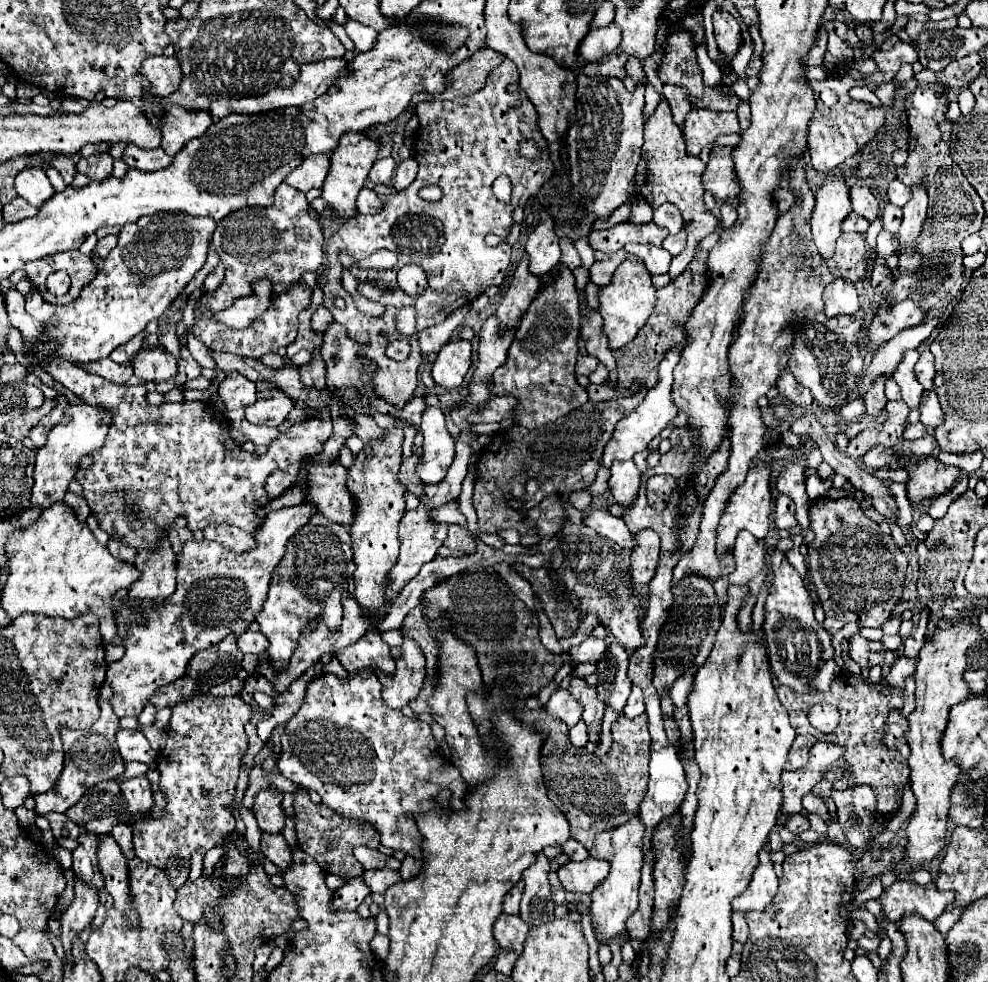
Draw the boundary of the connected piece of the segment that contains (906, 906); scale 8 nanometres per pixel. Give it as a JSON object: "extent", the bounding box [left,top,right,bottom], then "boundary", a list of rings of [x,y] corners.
{"extent":[877,880,955,922],"boundary":[[[905,880],[891,884],[877,898],[877,902],[885,912],[885,918],[891,922],[899,922],[903,914],[909,914],[909,912],[917,912],[925,920],[935,922],[935,918],[941,916],[945,906],[951,904],[953,900],[955,896],[951,892],[941,894],[939,890],[935,890],[933,884],[919,886],[915,882],[905,882]]]}

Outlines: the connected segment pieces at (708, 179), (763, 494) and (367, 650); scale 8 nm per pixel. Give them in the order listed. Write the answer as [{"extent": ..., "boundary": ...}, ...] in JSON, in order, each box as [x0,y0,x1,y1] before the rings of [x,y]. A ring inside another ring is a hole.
[{"extent":[703,148,741,202],"boundary":[[[715,148],[711,152],[711,160],[703,174],[703,186],[713,192],[713,196],[721,202],[735,200],[741,194],[741,184],[735,176],[735,166],[731,158],[731,148]]]},{"extent":[717,464,773,554],"boundary":[[[759,464],[757,468],[751,468],[747,474],[747,480],[743,482],[743,486],[739,486],[729,504],[727,510],[723,512],[723,518],[719,522],[717,528],[717,554],[725,554],[733,548],[735,538],[741,530],[749,530],[755,534],[757,540],[765,538],[769,532],[769,516],[771,516],[771,508],[773,508],[773,498],[771,498],[771,486],[769,486],[769,474],[771,474],[771,466],[767,464]]]},{"extent":[335,630,395,674],"boundary":[[[369,630],[359,642],[337,650],[335,658],[343,664],[343,668],[349,674],[355,674],[359,668],[379,668],[385,674],[391,674],[395,670],[395,660],[391,656],[389,646],[383,642],[383,638],[375,632]]]}]

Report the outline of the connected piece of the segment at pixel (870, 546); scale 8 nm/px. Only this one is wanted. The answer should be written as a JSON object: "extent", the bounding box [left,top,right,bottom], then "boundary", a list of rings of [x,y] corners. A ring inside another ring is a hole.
{"extent":[809,496,907,634],"boundary":[[[821,496],[811,502],[809,520],[809,528],[815,534],[809,546],[809,570],[825,610],[823,628],[829,634],[839,632],[847,622],[879,628],[901,600],[907,556],[891,536],[881,534],[879,526],[863,514],[853,498],[831,500]]]}

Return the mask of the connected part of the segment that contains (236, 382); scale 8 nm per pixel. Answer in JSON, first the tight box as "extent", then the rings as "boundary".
{"extent":[219,372,257,410],"boundary":[[[231,372],[219,384],[219,396],[221,396],[223,404],[229,410],[251,406],[257,400],[257,396],[255,396],[255,382],[247,380],[239,372]]]}

